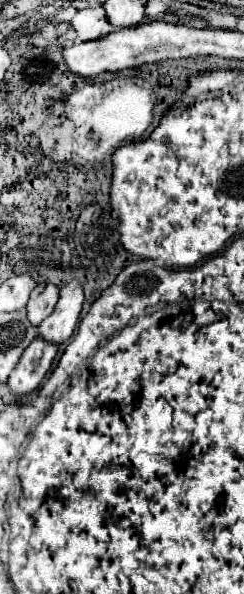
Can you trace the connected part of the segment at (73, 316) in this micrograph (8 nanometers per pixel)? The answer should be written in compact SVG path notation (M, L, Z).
M81 281L65 283L59 289L59 301L55 305L55 311L39 325L39 335L55 343L67 341L77 325L83 301L85 301L85 295L83 295Z

